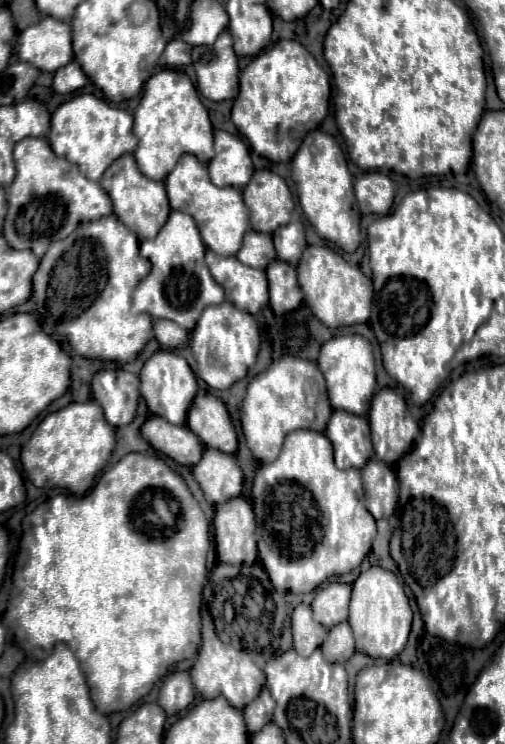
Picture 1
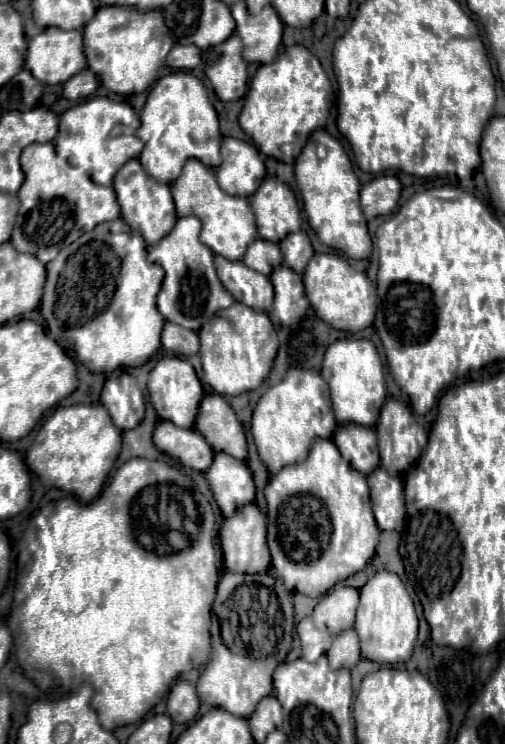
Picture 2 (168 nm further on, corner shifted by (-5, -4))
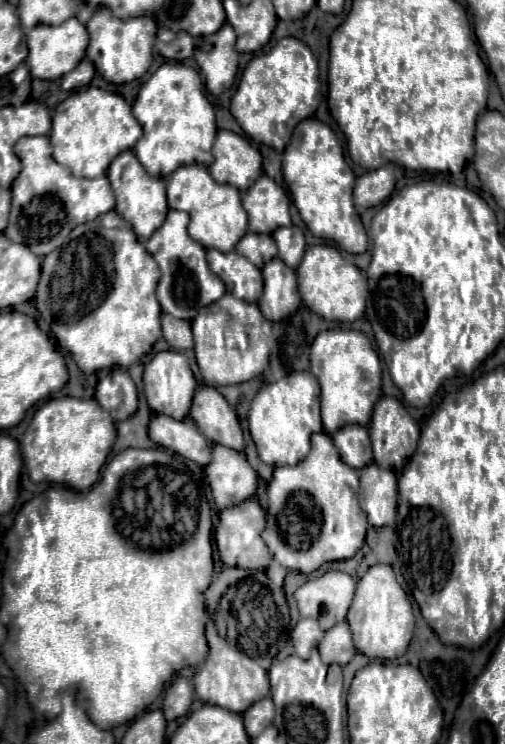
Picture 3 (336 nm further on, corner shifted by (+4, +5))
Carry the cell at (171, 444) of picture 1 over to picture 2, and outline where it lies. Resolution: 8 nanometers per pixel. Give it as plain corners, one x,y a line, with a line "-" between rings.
161,421
155,427
153,443
159,451
179,459
185,467
205,473
213,461
213,449
203,441
203,435
195,429
179,429
169,421

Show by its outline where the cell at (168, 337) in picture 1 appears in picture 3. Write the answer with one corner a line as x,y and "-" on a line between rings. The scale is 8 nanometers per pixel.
162,314
162,336
172,348
192,348
192,330
188,320
174,320
170,314

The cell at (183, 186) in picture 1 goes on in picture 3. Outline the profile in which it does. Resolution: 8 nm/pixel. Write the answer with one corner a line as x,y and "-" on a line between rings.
184,164
176,168
168,178
166,192
170,208
184,210
190,214
188,234
204,248
230,252
248,230
248,216
246,210
242,208
240,192
236,188
230,188
228,184
214,182
208,168
202,164

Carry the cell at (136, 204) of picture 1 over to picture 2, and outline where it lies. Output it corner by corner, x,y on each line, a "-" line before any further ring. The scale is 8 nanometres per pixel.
139,159
127,161
127,165
123,165
117,171
113,187
115,187
115,193
117,193
117,201
121,205
123,221
127,221
127,225
133,231
141,233
143,239
149,245
161,241
173,229
173,225
177,221
177,215
175,215
175,205
173,205
173,197
171,197
171,189
169,189
169,185
159,183
153,177
149,177
143,171

